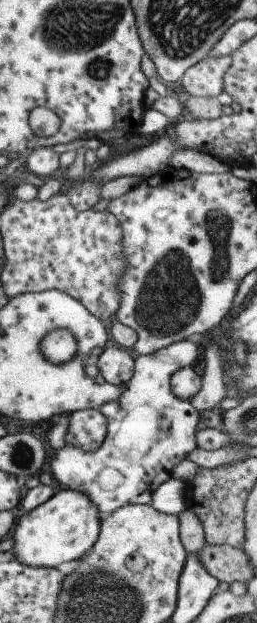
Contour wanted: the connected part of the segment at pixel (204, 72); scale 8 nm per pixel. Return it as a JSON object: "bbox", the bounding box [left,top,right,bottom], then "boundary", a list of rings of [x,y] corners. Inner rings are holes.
{"bbox":[180,55,232,99],"boundary":[[[232,55],[207,56],[190,67],[180,79],[186,92],[203,99],[217,99],[224,91],[223,77],[231,65]]]}

